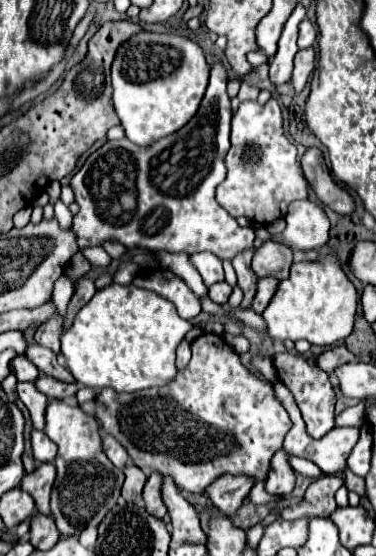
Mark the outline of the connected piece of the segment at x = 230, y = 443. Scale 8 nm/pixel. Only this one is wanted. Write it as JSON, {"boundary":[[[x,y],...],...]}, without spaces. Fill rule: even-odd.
{"boundary":[[[204,333],[192,341],[192,359],[186,369],[178,371],[176,379],[158,389],[144,389],[138,393],[116,393],[102,389],[96,397],[96,417],[106,433],[122,443],[140,469],[170,475],[180,489],[204,493],[206,485],[222,473],[250,475],[256,481],[268,477],[272,455],[282,449],[284,437],[290,431],[288,413],[274,397],[272,383],[254,377],[238,359],[236,351],[224,343],[222,337]]]}

